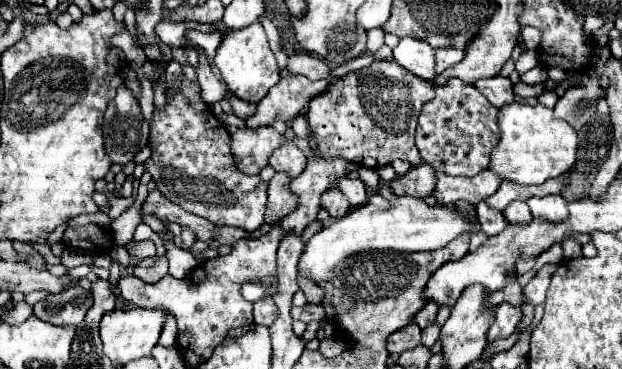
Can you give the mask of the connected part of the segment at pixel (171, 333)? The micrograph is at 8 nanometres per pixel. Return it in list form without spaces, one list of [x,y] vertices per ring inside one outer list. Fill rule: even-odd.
[[[157,308],[157,310],[161,310],[161,312],[167,314],[165,324],[163,324],[163,332],[161,332],[161,338],[159,338],[159,344],[161,346],[175,346],[177,344],[177,324],[175,324],[175,318],[165,308]]]

